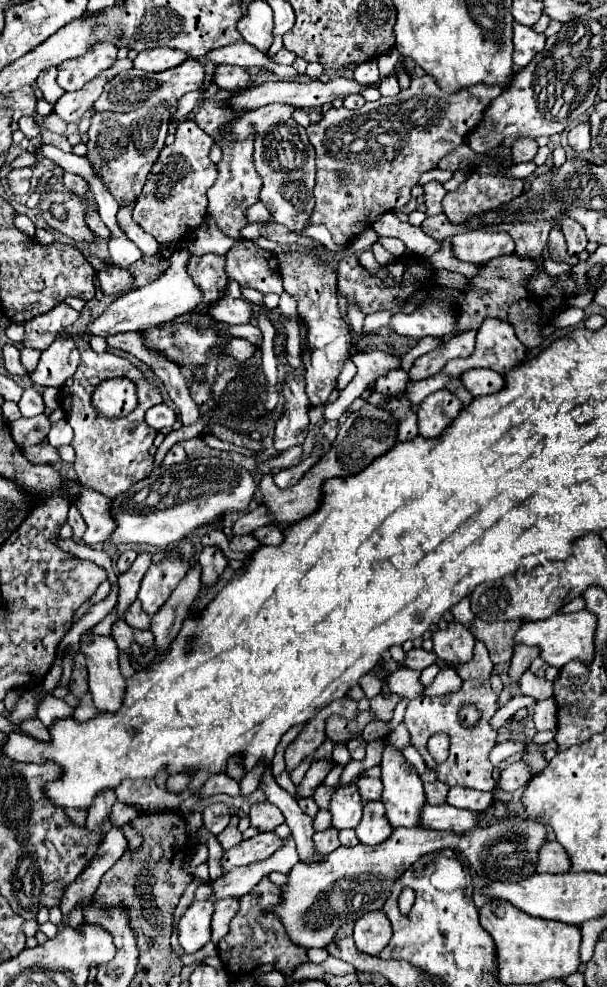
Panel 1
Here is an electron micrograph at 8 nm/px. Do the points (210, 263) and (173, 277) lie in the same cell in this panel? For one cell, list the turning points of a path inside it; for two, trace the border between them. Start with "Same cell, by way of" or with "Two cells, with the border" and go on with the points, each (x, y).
Two cells, with the border (191, 255), (185, 267), (187, 268), (188, 276), (192, 277), (194, 284), (196, 284), (197, 289), (200, 289), (201, 292), (201, 302), (193, 311)

